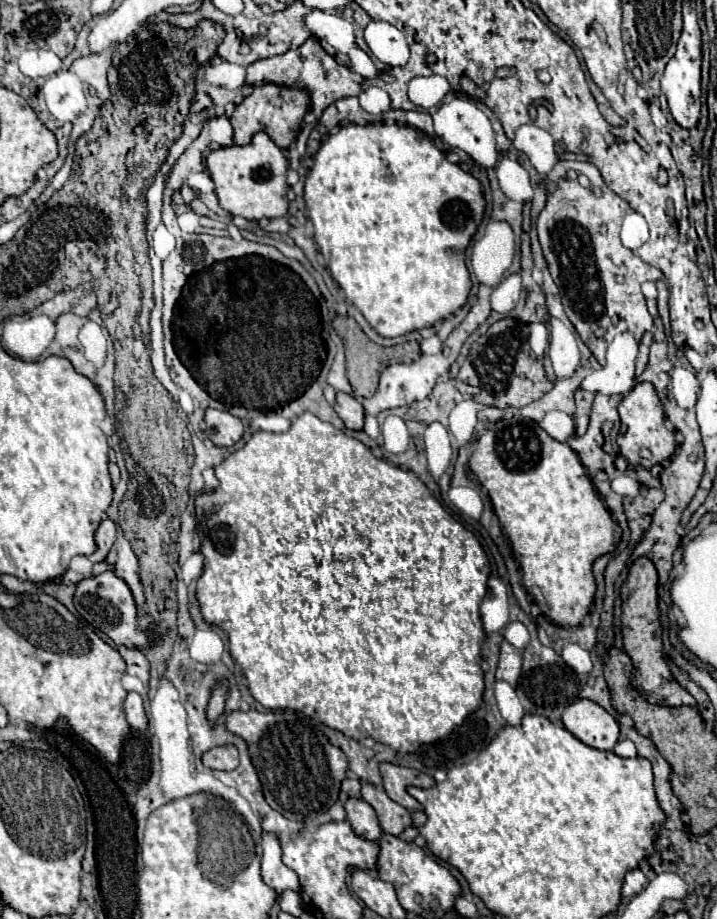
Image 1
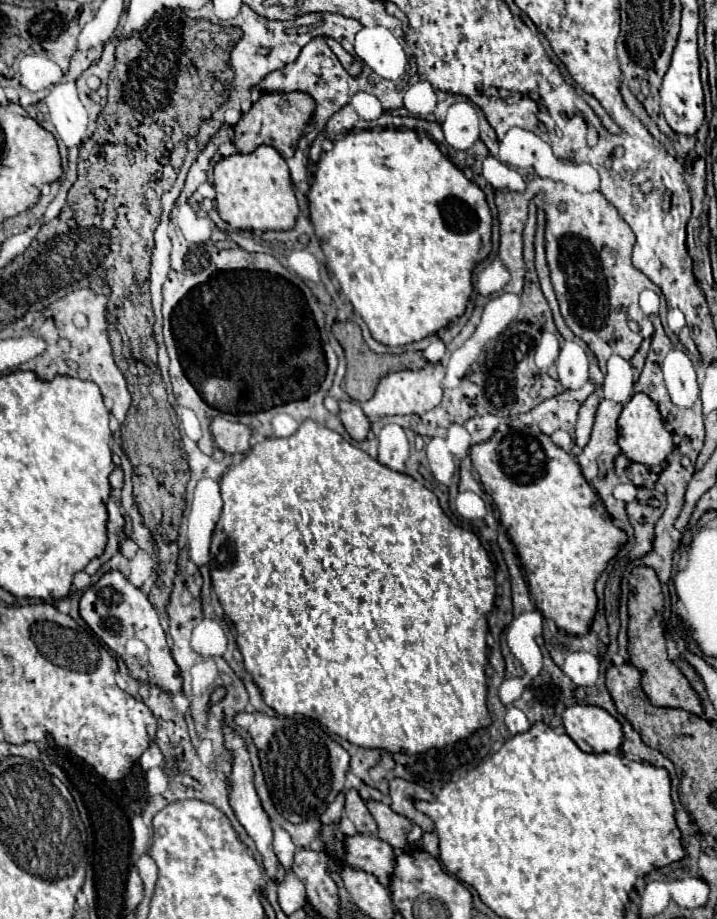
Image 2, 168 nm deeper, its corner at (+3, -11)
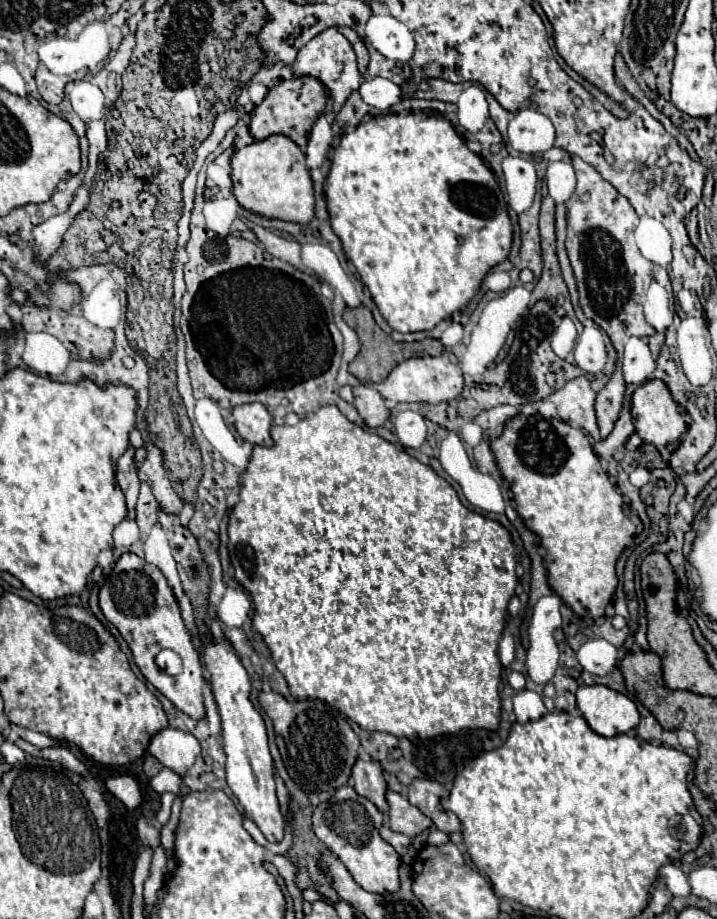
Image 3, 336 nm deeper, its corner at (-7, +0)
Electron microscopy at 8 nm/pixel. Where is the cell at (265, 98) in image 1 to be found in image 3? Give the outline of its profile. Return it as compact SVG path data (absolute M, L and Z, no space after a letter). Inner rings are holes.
M297 76L293 80L281 80L269 90L265 100L251 112L251 124L249 124L251 134L255 140L265 140L273 134L283 134L291 138L297 146L305 148L317 116L325 110L325 102L327 102L327 90L317 78Z

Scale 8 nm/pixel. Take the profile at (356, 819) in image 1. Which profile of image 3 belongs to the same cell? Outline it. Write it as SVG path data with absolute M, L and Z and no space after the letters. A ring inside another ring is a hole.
M357 760L353 764L353 786L355 790L369 798L373 804L377 804L377 808L381 808L383 814L389 812L389 804L385 800L385 792L387 792L387 780L385 780L385 772L381 768L381 764L377 760Z

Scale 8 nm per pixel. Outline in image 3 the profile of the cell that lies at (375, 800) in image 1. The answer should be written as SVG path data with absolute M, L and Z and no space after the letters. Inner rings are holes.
M387 792L389 800L389 826L395 832L407 834L409 838L415 838L423 830L427 830L433 822L427 818L417 806L409 804L409 800L397 792Z

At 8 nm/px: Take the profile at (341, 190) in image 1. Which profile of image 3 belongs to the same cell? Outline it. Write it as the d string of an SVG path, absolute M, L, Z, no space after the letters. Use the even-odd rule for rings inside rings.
M417 110L417 112L401 112L401 114L383 114L383 116L371 118L369 122L361 122L353 132L343 134L339 146L335 148L335 156L331 160L331 172L327 176L325 198L327 198L329 216L331 216L331 226L335 234L341 238L347 258L355 264L357 274L361 276L363 284L369 288L373 302L377 304L383 318L397 332L433 330L441 320L449 318L453 312L467 306L467 302L477 294L485 274L509 256L509 250L513 244L513 224L511 224L505 198L501 194L501 188L493 172L487 168L487 164L483 162L479 154L467 148L465 140L455 132L453 124L439 112Z

